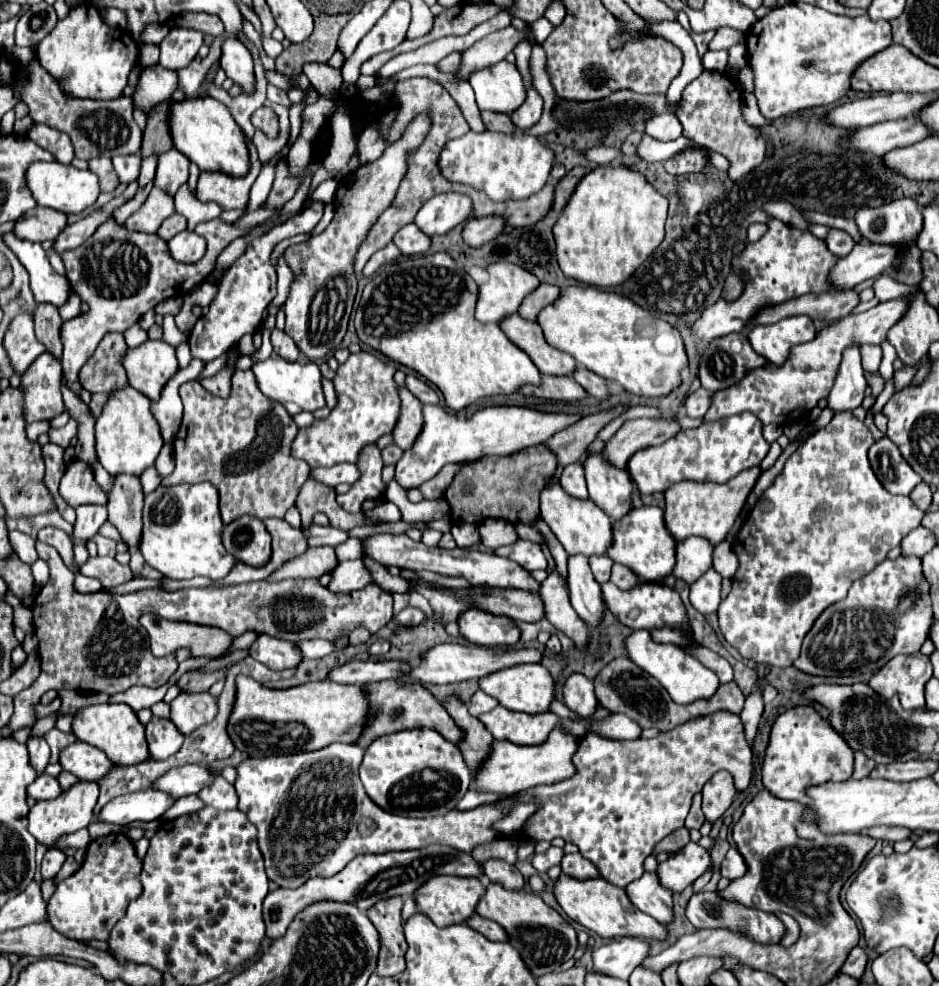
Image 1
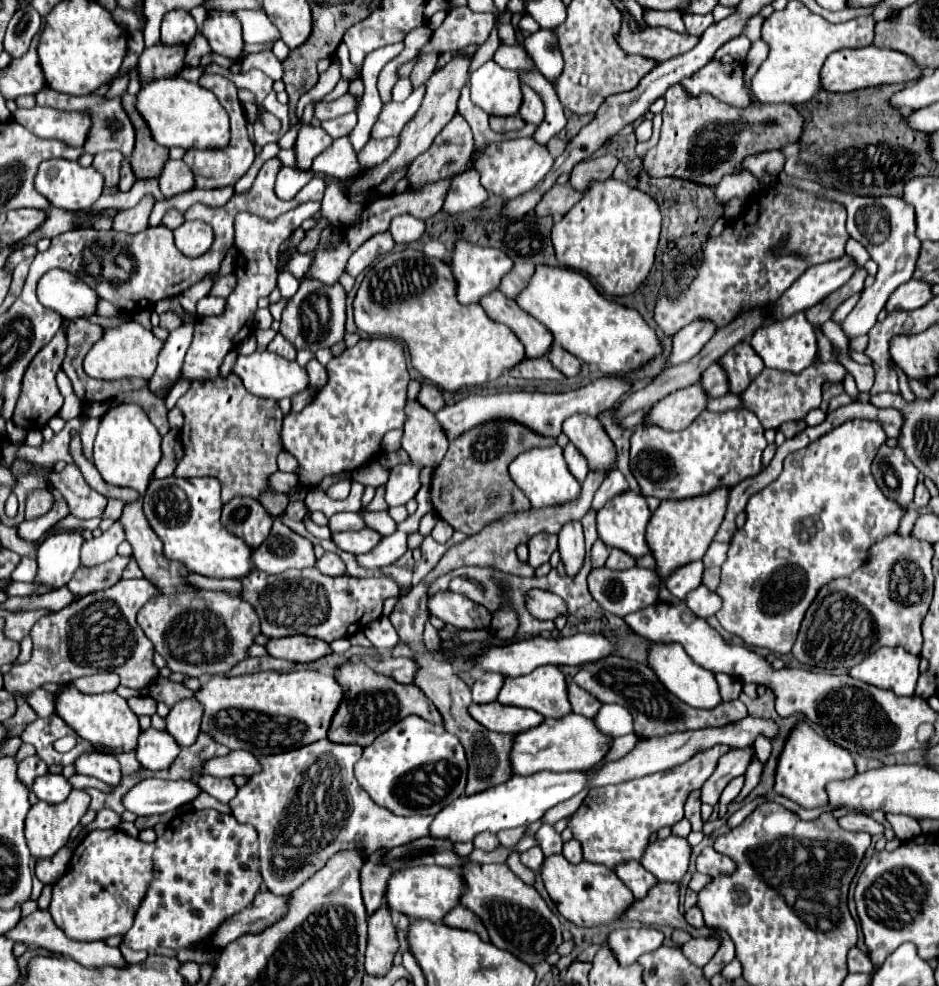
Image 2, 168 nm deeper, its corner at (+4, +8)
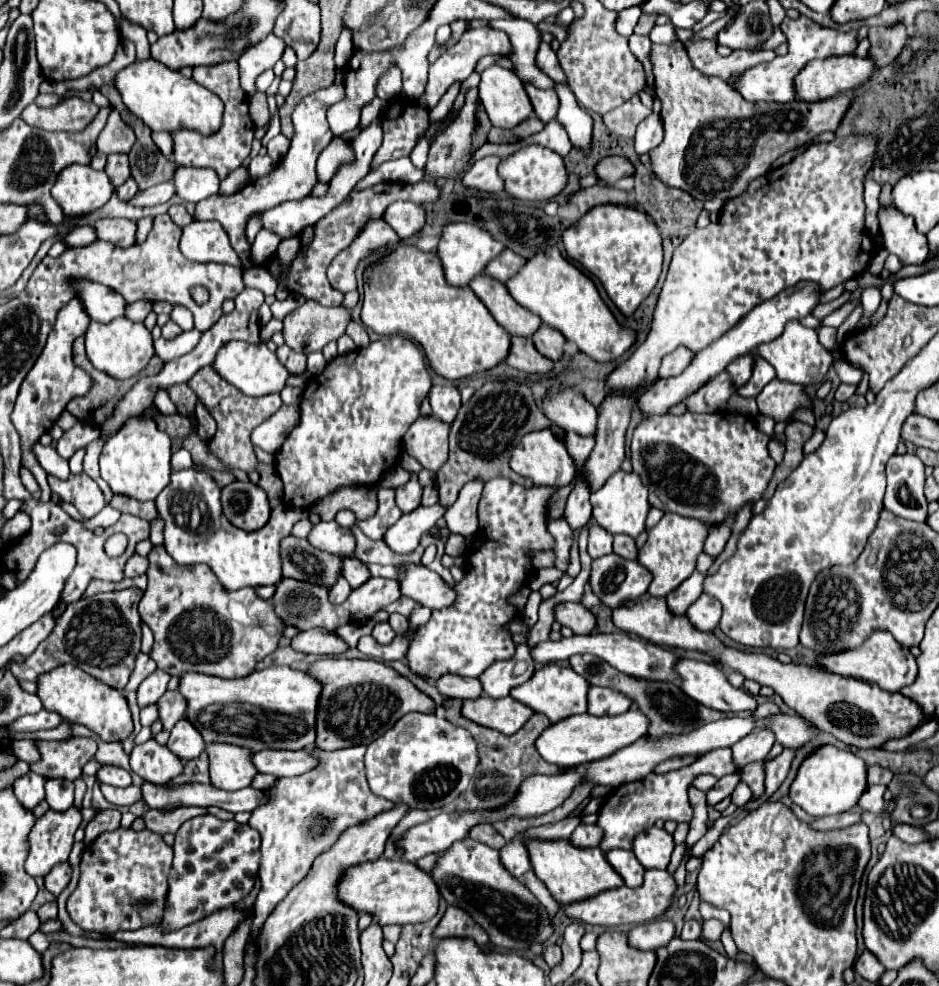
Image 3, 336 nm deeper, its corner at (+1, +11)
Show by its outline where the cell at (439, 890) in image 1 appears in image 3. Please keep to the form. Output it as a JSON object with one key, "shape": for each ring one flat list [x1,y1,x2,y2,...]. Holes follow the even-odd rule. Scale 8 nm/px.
{"shape":[[385,856,373,862,345,868,337,886,337,896,341,896,343,904,355,908,355,912,371,914,379,926,427,922,437,914,439,908,439,890,429,872,419,870,407,860,389,860]]}

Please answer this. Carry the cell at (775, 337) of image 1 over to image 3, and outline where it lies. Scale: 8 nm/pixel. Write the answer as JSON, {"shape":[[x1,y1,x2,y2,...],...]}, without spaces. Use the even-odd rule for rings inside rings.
{"shape":[[793,320,785,326,783,334,771,342,761,344,759,348,759,356,765,358,775,370,777,370,777,378,785,380,785,382,793,382,793,384,801,384,801,386,817,386,825,380,829,366,833,364,833,354,821,346,817,332,811,328,805,328,799,324,799,320]]}

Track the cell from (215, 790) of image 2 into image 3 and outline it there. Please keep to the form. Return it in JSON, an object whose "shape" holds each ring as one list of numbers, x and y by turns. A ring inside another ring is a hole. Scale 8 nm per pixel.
{"shape":[[207,744,205,752,209,754,211,784,219,790,241,790,251,786,253,778,259,774,251,764,253,750,249,748,235,744]]}

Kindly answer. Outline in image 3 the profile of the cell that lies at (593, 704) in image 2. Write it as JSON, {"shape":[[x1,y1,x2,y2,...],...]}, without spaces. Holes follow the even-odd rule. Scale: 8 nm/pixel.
{"shape":[[589,688,589,714,595,716,615,716,629,710,633,700,611,688]]}

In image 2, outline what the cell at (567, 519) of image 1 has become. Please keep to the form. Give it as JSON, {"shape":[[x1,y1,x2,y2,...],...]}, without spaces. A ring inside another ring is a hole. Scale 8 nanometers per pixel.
{"shape":[[558,445,546,449,530,449,518,455,510,463,510,477,520,487,520,491,530,499,532,507,558,507,566,503,574,503,580,499,580,483,572,479,566,461,562,457,562,449]]}

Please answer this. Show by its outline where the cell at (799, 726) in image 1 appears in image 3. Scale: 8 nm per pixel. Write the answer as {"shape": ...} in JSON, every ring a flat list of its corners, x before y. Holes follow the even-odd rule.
{"shape":[[821,746,801,764,797,778,791,784,789,798,793,800,793,804,801,806,809,816,823,818,849,812,853,806,857,806,865,788,867,788,867,766,859,756,847,750,839,750,835,746]]}

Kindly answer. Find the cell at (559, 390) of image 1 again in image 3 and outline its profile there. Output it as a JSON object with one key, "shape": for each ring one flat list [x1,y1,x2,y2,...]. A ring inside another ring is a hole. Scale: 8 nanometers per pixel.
{"shape":[[511,336,511,348,509,348,505,362,509,366,529,372,529,374,533,374,533,372,543,374,553,368,553,362,535,350,531,338,519,338,519,336]]}

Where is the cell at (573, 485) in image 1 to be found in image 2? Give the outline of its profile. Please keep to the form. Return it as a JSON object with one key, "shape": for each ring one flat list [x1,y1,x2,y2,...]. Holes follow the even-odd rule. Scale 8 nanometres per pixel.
{"shape":[[568,443,566,449,564,449,564,459,568,463,568,471,576,477,576,481,584,483,584,479,588,475,588,465,586,465,584,455,572,443]]}

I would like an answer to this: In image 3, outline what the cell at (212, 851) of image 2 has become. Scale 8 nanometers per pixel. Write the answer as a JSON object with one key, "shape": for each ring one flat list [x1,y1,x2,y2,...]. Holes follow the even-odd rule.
{"shape":[[211,814,187,820,175,834,175,858,169,876,163,926,167,926,167,930,179,930,219,908,233,906,247,896,259,870,259,844,259,832,247,824,243,826,235,820,223,822]]}

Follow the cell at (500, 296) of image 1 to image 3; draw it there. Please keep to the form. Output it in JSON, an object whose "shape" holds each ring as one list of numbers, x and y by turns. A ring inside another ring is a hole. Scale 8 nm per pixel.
{"shape":[[453,222,453,224,447,224,443,228,443,234,441,234,441,240,439,240,439,246,437,246,437,254,439,254,439,260,443,264,443,274,445,274,445,280,451,284,451,286,467,286,477,274,481,274,485,270,485,264,499,256,503,252,503,244,499,244,499,240,491,238,491,234,475,224,465,224,465,222]]}

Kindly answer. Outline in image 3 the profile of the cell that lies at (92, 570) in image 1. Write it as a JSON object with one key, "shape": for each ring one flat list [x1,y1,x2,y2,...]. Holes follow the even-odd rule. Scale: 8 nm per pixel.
{"shape":[[133,554,133,556,127,560,127,564,125,564,125,576,127,576,127,578,141,576,141,574,147,572,147,568,149,568,147,558,143,558,143,556,139,556,139,554]]}

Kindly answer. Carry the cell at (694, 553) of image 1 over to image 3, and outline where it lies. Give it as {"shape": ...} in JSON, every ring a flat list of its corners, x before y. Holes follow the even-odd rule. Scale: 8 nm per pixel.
{"shape":[[693,572,677,590,673,590,669,596,667,596,667,604,669,604,669,610,671,614,685,614,687,608,703,594,703,580,705,580,705,574,701,572]]}

